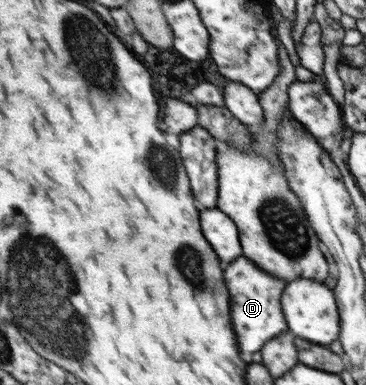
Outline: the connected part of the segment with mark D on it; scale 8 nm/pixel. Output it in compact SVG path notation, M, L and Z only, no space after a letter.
M243 254L223 268L223 278L230 295L231 326L237 337L238 349L242 353L248 356L259 351L269 339L287 331L287 322L281 307L281 294L286 286L284 280L256 267Z

